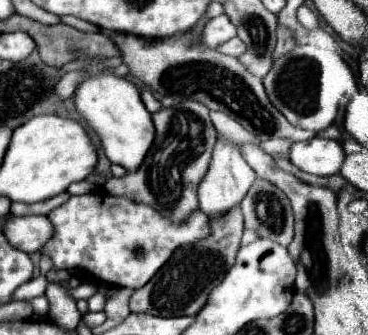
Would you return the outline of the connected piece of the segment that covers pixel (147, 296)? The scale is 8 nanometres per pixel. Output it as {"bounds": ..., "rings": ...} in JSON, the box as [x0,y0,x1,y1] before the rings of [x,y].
{"bounds":[131,207,243,317],"rings":[[[235,207],[223,217],[211,219],[211,235],[191,247],[181,247],[173,257],[155,273],[155,277],[131,297],[133,313],[149,313],[157,317],[179,317],[179,315],[197,315],[205,305],[209,291],[223,279],[225,271],[235,263],[243,235],[243,215]]]}

